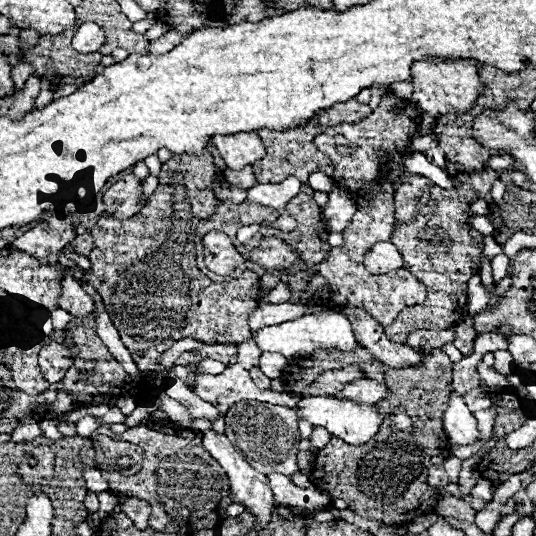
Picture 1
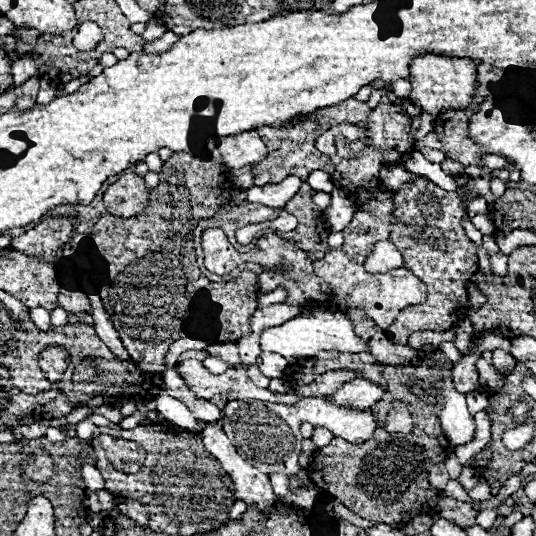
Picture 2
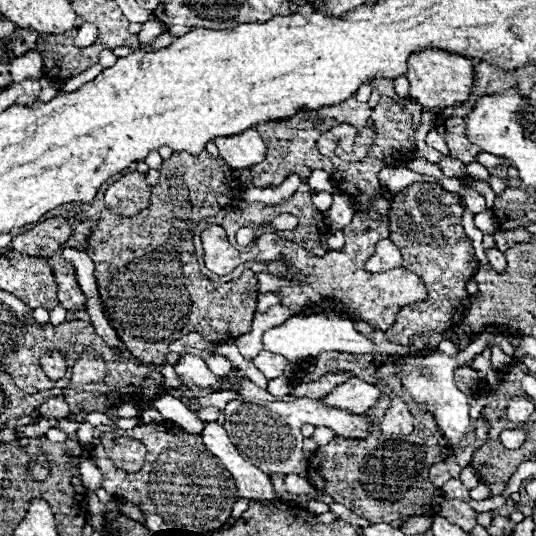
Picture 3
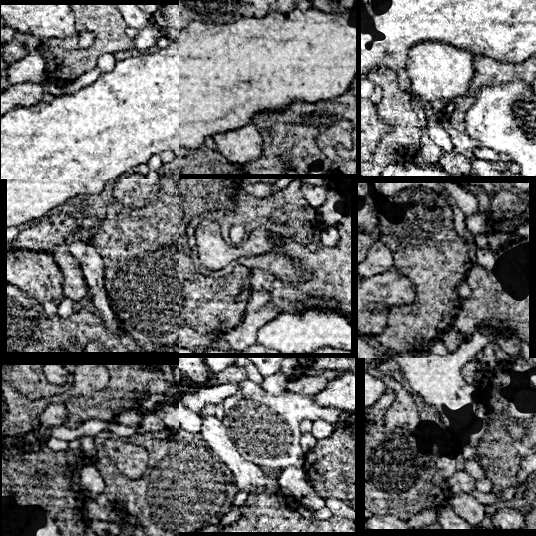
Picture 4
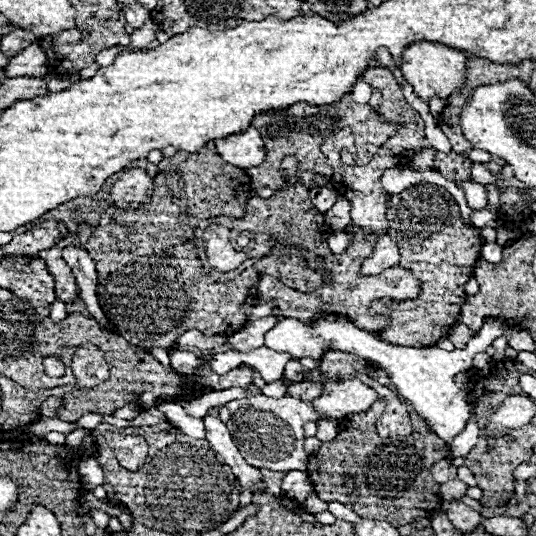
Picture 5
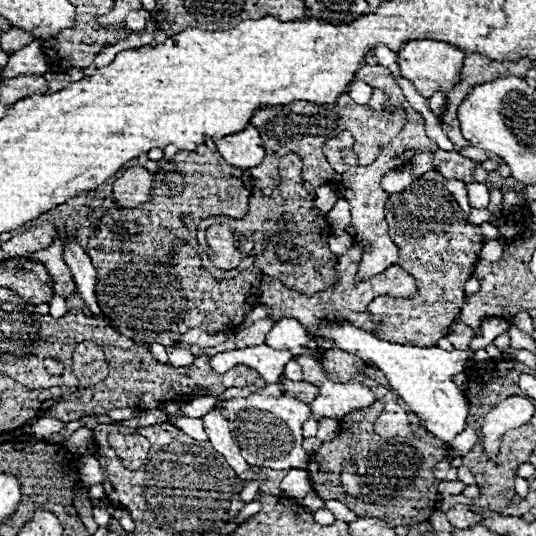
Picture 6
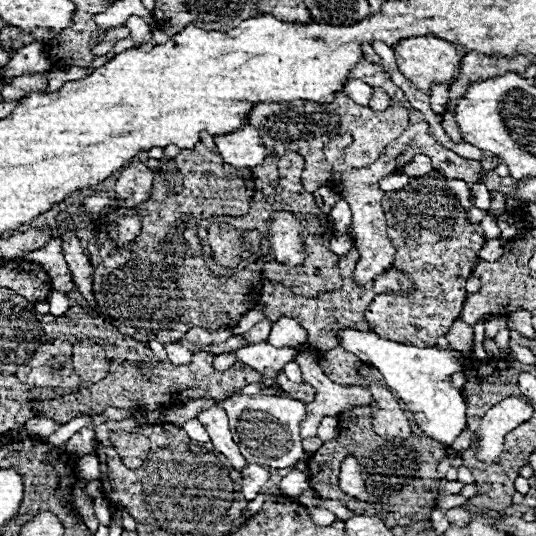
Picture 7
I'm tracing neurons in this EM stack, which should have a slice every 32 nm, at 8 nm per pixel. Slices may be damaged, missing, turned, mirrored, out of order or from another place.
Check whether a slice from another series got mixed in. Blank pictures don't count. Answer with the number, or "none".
none

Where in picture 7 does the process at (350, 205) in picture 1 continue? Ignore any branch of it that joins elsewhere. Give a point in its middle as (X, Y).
(341, 219)

